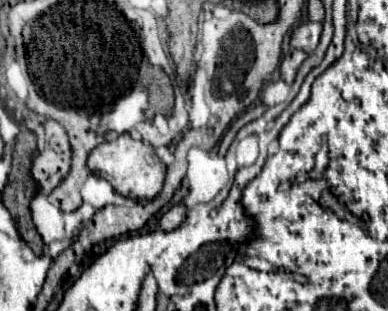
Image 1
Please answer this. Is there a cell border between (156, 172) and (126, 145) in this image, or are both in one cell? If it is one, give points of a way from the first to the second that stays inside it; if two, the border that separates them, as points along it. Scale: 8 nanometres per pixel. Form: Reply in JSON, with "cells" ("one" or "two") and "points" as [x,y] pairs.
{"cells":"one","points":[[139,160]]}

